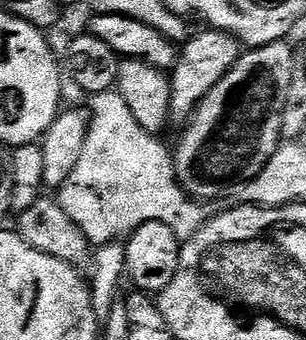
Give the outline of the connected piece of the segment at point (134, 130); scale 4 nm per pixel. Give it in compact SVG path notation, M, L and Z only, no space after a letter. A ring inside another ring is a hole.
M118 90L90 96L89 103L91 124L85 149L81 149L81 161L69 173L69 181L57 191L61 209L69 213L77 229L96 248L126 240L132 231L149 221L169 225L181 241L197 234L211 218L212 208L184 193L173 170L172 152L163 151L164 140L137 125Z

